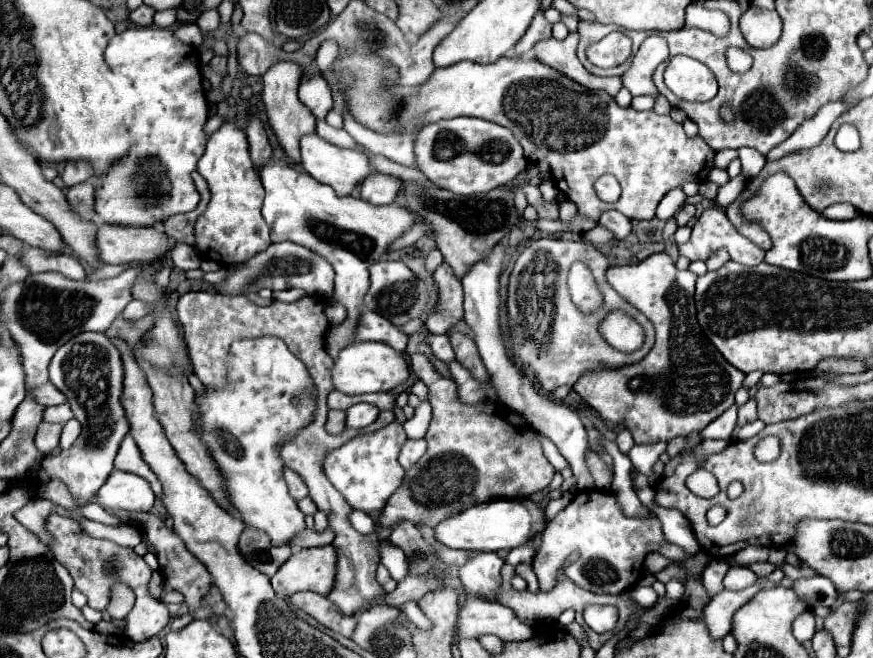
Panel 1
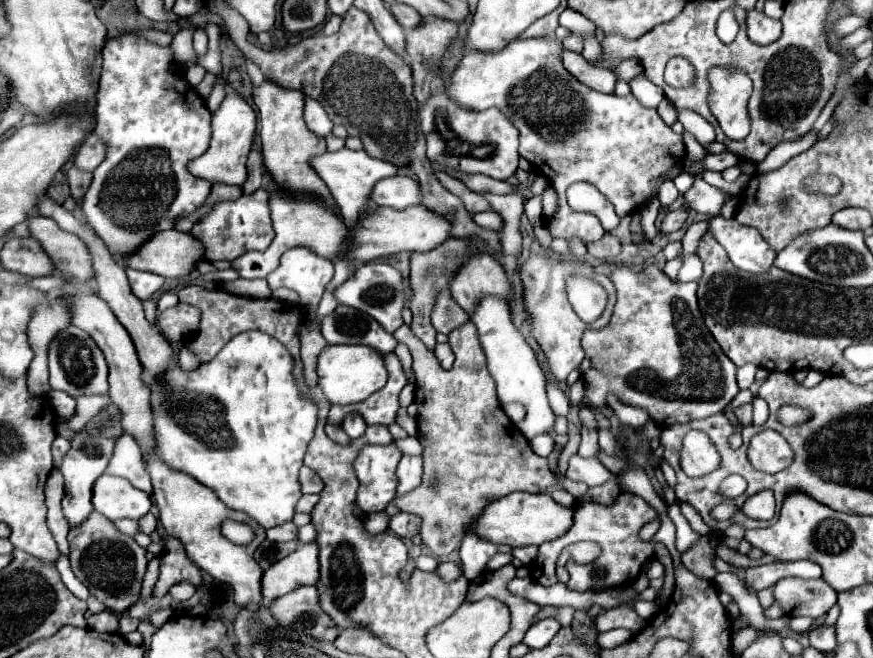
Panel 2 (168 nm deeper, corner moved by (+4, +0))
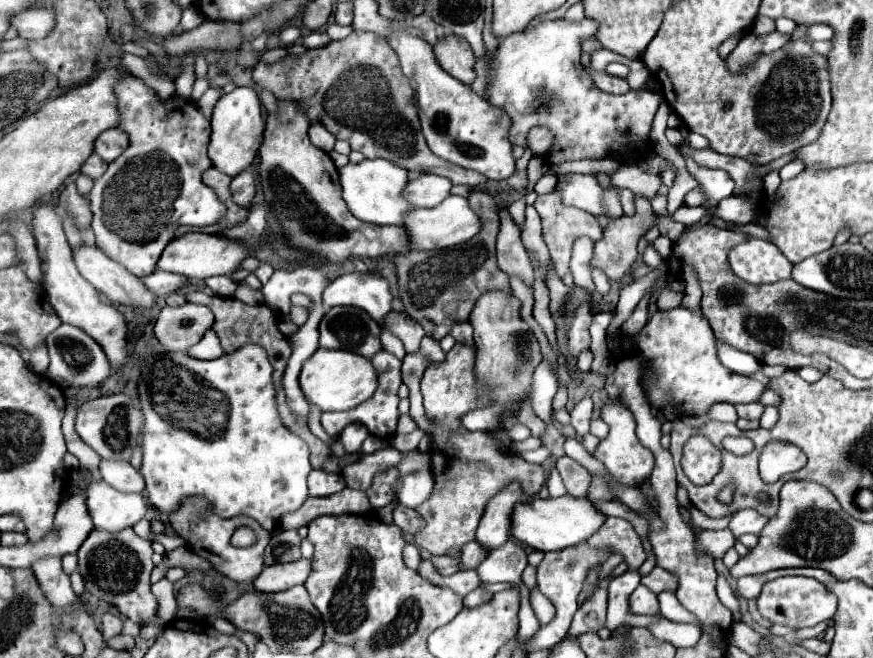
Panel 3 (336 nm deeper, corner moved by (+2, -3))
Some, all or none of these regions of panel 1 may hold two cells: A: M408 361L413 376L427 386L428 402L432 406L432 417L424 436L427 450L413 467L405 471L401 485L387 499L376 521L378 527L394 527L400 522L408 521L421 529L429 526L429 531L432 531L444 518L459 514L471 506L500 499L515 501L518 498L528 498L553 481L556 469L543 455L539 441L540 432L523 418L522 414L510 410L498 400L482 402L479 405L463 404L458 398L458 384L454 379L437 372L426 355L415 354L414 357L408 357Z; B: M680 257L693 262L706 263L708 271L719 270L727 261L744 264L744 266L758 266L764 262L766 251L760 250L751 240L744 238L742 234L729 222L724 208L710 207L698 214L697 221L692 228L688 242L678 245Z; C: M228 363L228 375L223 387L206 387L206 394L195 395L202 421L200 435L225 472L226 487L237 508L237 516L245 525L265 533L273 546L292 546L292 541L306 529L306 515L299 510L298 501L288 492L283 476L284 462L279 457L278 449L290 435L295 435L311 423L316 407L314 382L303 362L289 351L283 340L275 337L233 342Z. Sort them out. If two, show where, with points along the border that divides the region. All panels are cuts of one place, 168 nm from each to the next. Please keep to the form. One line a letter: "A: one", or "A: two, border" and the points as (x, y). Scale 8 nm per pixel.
A: one
B: two, border (730, 260), (728, 254), (722, 249), (714, 253), (706, 262)
C: one

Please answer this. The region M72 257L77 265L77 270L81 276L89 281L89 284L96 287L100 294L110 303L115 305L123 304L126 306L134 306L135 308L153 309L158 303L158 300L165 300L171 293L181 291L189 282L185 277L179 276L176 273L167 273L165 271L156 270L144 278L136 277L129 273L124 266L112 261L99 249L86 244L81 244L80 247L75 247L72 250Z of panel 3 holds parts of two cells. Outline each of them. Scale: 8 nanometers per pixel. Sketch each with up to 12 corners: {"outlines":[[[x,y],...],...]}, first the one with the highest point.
{"outlines":[[[83,243],[72,250],[81,276],[110,303],[153,309],[141,278]],[[153,271],[141,281],[158,300],[189,282],[176,273]]]}

